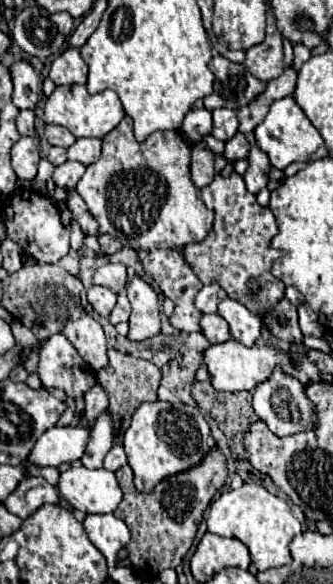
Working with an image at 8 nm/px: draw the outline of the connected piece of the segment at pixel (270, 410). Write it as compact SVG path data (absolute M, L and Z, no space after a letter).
M275 366L271 376L255 388L253 408L255 408L257 416L263 422L267 422L269 430L273 434L279 434L279 436L295 434L299 430L309 430L313 426L313 422L311 422L313 406L311 406L311 402L307 402L307 398L303 394L303 384L297 378L285 374L281 366Z

